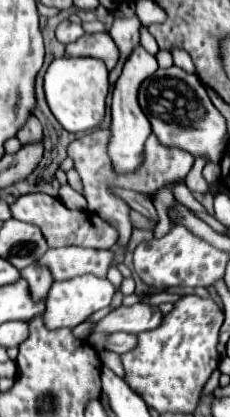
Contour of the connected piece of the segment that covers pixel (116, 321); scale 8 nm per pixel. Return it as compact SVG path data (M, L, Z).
M136 302L134 306L120 306L120 308L114 308L102 320L98 320L90 330L90 334L96 334L96 332L138 334L142 330L152 330L154 326L158 326L162 316L164 314L156 306L144 304L144 302Z

